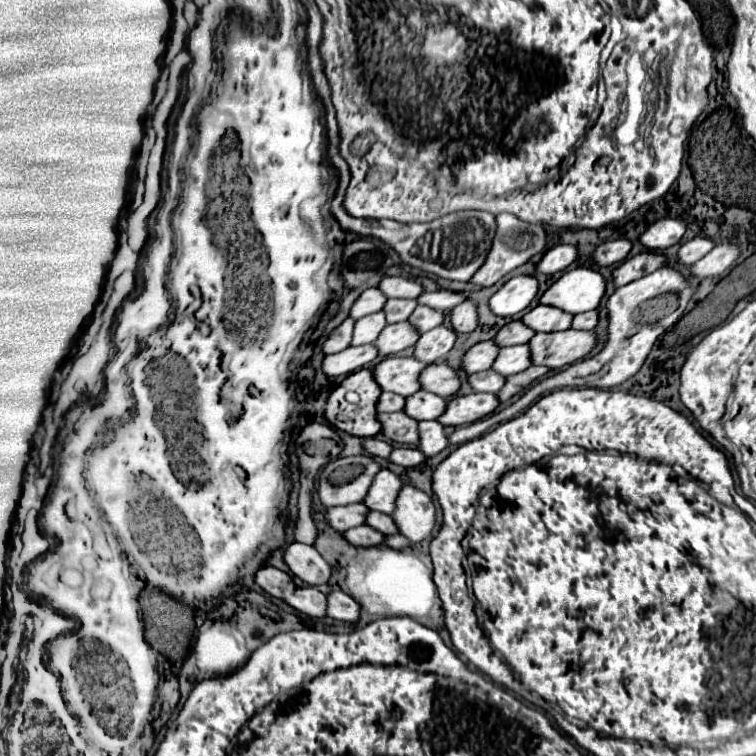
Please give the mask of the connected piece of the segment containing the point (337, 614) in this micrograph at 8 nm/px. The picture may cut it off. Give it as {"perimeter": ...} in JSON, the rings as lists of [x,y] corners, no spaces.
{"perimeter":[[[330,591],[326,595],[326,617],[356,623],[360,619],[360,605],[342,591]]]}

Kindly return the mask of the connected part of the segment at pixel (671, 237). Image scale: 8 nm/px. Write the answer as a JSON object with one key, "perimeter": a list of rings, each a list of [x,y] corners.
{"perimeter":[[[660,219],[652,223],[638,241],[646,247],[646,251],[664,251],[682,241],[686,233],[686,223],[680,219]]]}

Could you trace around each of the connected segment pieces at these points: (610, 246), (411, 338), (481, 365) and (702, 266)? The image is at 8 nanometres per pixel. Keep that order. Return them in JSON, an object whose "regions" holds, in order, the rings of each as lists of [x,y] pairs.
{"regions":[[[[616,239],[616,241],[606,241],[602,245],[598,245],[592,253],[592,261],[598,267],[608,267],[614,263],[620,263],[626,259],[628,251],[630,251],[632,243],[628,239]]],[[[402,321],[386,325],[386,329],[382,329],[382,333],[378,335],[378,341],[374,341],[374,347],[378,349],[378,357],[388,357],[412,347],[416,341],[418,341],[418,331],[410,323]]],[[[480,341],[476,345],[472,345],[464,357],[462,357],[462,369],[470,375],[470,373],[478,373],[478,371],[486,371],[492,367],[494,359],[498,355],[498,345],[494,341]]],[[[716,245],[710,253],[706,253],[702,259],[698,259],[694,265],[690,265],[690,277],[692,279],[708,279],[708,277],[718,277],[724,273],[732,261],[740,255],[740,249],[736,245]]]]}

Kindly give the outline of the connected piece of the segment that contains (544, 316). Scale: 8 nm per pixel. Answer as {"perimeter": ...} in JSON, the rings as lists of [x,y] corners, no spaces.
{"perimeter":[[[538,305],[534,309],[530,309],[528,313],[522,315],[520,319],[526,327],[530,327],[532,331],[540,333],[550,333],[550,331],[562,331],[562,329],[570,329],[570,321],[572,315],[564,313],[556,307],[548,307],[548,305]]]}

